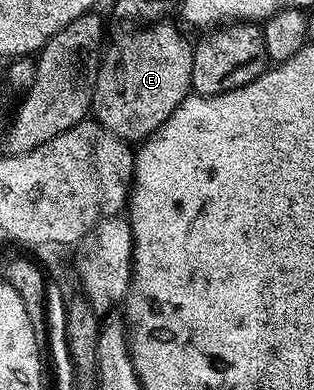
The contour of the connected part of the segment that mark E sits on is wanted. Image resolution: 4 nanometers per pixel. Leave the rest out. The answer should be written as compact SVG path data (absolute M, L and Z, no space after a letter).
M169 23L148 24L132 31L120 51L108 55L106 65L97 74L91 112L118 140L146 140L192 91L195 49L192 41L183 37L182 30Z

